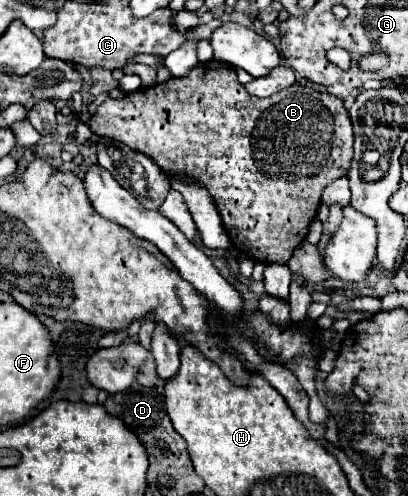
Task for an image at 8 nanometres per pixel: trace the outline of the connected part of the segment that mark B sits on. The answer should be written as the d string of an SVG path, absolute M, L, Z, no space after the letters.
M209 61L205 65L197 65L191 73L187 73L185 77L171 77L165 83L157 83L149 89L137 89L135 93L127 93L123 99L107 99L103 101L93 117L91 117L91 129L97 135L105 135L105 137L115 137L117 141L125 143L127 147L131 147L133 151L141 151L147 157L151 157L169 179L193 179L193 181L201 181L205 183L207 191L211 193L221 217L223 217L223 225L229 233L231 245L235 249L239 249L245 257L253 259L253 261L261 261L261 263L287 263L293 255L293 251L307 239L307 231L311 221L317 217L317 209L321 205L321 193L327 185L331 185L335 179L343 177L349 173L351 167L351 159L353 159L353 125L351 125L351 117L343 105L343 99L333 97L331 93L321 93L317 89L313 89L311 85L301 85L295 83L271 97L265 99L257 99L255 95L247 93L245 85L235 81L235 69L231 67L217 67L215 61Z

